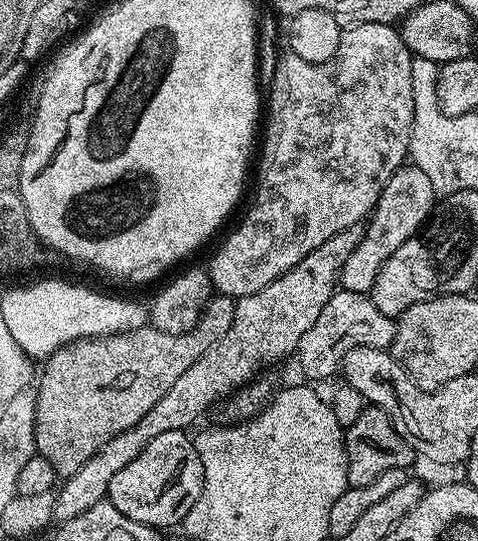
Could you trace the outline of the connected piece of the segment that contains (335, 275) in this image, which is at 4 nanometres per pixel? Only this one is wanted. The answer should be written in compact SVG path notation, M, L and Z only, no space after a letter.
M362 224L352 225L337 236L326 240L325 244L310 252L305 260L299 262L290 272L284 273L278 280L272 281L259 292L251 293L235 301L234 320L230 320L230 328L216 341L178 380L174 380L170 392L134 424L134 428L126 428L126 432L118 432L114 440L110 440L78 472L67 475L59 483L55 491L53 519L57 523L74 520L86 508L94 508L94 504L105 501L108 496L108 485L114 480L117 472L122 472L130 460L136 459L150 444L150 440L162 436L162 432L175 430L187 431L219 398L232 394L240 385L247 385L250 379L264 364L276 362L286 356L291 357L300 343L300 338L318 320L327 300L335 293L341 268L346 264L351 252L361 242L364 235Z

